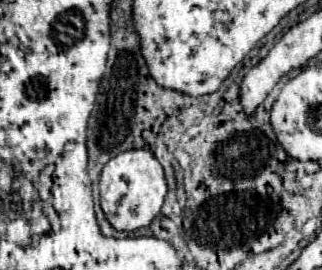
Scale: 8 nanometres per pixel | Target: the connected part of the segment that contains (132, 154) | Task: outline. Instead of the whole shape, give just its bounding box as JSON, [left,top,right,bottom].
[99,150,167,232]

